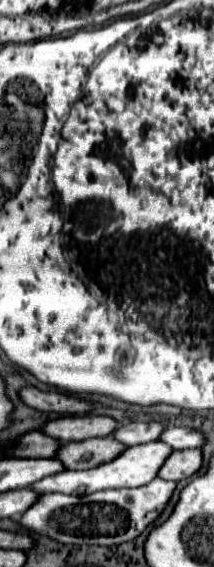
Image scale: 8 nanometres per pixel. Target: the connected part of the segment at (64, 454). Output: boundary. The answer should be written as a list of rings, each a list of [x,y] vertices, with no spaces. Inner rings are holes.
[[[86,439],[86,441],[76,441],[68,445],[60,445],[60,451],[54,455],[64,469],[90,469],[100,463],[108,463],[118,453],[122,453],[126,445],[118,443],[116,439]]]

